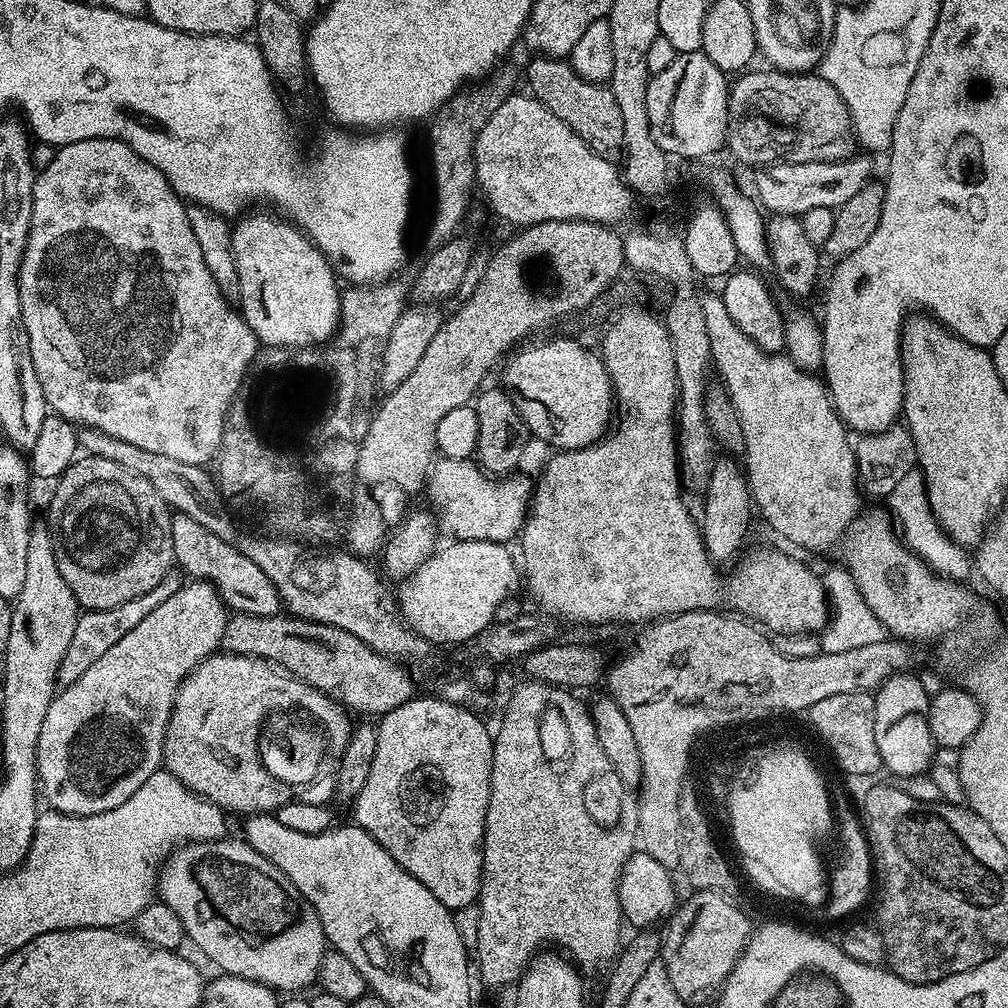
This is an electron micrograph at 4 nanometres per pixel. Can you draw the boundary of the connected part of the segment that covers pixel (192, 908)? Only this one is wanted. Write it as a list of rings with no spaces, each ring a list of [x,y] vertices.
[[[229,838],[215,843],[192,842],[181,847],[165,859],[158,873],[158,896],[182,922],[189,941],[200,947],[208,960],[220,967],[221,973],[265,984],[277,993],[296,994],[299,988],[315,981],[320,975],[320,963],[326,951],[322,922],[310,906],[300,897],[300,891],[262,854],[258,854],[247,842],[241,843],[240,852]]]

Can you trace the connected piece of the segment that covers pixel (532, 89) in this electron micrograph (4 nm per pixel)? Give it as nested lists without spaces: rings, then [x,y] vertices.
[[[539,54],[531,58],[533,60],[528,64],[527,91],[538,102],[542,102],[542,106],[546,106],[554,118],[562,118],[570,130],[577,132],[588,149],[597,152],[604,160],[619,161],[624,150],[622,114],[618,110],[618,102],[614,102],[611,88],[582,78],[572,69],[567,59]]]

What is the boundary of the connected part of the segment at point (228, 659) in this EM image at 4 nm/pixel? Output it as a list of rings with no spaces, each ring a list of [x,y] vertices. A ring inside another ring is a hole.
[[[221,651],[213,654],[196,667],[180,684],[176,701],[172,707],[172,717],[164,738],[163,767],[174,774],[191,792],[196,792],[204,800],[217,804],[225,813],[268,814],[280,807],[285,799],[285,789],[280,781],[268,775],[258,762],[258,745],[266,718],[281,710],[301,708],[309,712],[315,723],[322,729],[327,743],[342,750],[348,744],[353,725],[348,724],[349,713],[324,692],[303,684],[291,675],[282,674],[279,667],[257,656],[236,656],[233,652]]]

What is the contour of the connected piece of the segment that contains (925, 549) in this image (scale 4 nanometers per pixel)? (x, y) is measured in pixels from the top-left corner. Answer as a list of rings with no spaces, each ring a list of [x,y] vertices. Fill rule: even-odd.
[[[913,470],[906,474],[902,482],[899,482],[898,486],[889,492],[886,497],[886,508],[906,547],[918,559],[925,560],[938,576],[947,576],[961,582],[967,581],[968,568],[970,572],[969,553],[960,544],[953,542],[950,534],[935,517],[928,491],[924,485],[924,477],[919,471]]]

